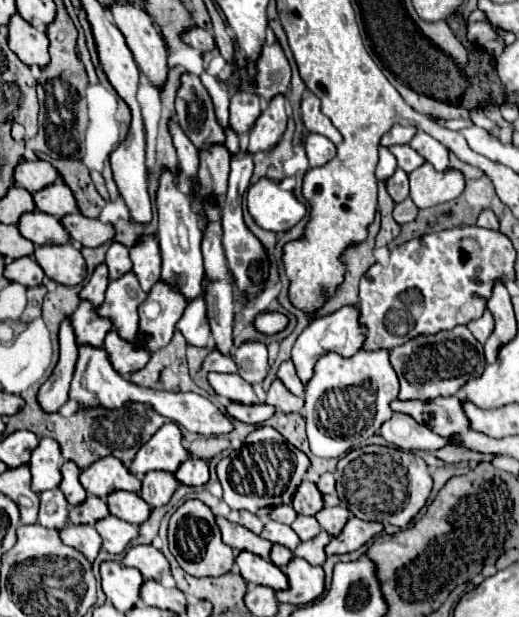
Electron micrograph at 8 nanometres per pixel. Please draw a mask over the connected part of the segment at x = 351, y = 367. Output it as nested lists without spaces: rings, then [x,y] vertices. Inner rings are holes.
[[[364,347],[358,349],[352,357],[340,357],[338,353],[326,353],[314,367],[312,379],[306,383],[306,405],[304,405],[304,419],[308,427],[308,441],[310,449],[318,457],[342,457],[348,449],[358,449],[370,435],[380,431],[380,425],[392,417],[390,401],[398,395],[398,377],[390,363],[388,349],[366,351]]]

